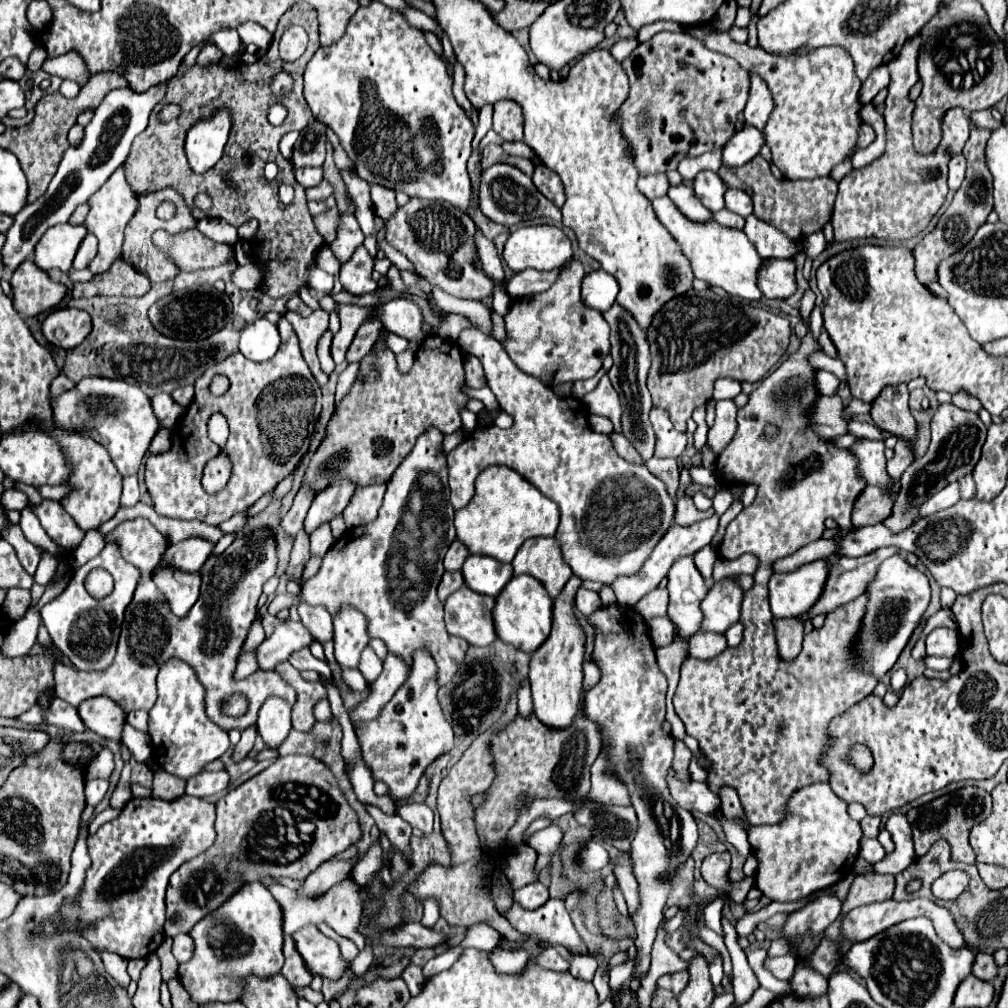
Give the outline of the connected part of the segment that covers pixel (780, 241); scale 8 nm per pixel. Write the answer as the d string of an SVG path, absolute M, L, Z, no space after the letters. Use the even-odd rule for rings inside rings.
M756 216L746 218L744 232L752 240L760 256L766 260L768 258L792 258L800 250L800 242L794 242L792 238L784 236L782 230L774 228L772 224Z

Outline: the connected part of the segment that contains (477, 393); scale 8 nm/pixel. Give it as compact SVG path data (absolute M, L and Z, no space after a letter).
M464 384L464 388L466 388L464 392L466 392L466 396L468 396L468 398L476 398L476 400L484 402L484 406L486 406L486 408L488 408L488 406L490 406L490 408L498 408L498 406L496 406L498 402L496 402L496 398L492 396L492 392L490 392L490 388L488 388L488 386L484 386L484 388L480 388L480 390L474 390L474 388L470 388L470 386L466 386L466 384Z

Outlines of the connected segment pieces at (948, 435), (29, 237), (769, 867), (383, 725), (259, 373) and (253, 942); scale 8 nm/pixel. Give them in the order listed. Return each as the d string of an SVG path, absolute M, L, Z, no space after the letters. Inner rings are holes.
M940 404L940 408L934 412L932 416L932 442L928 452L922 458L916 458L906 472L902 474L902 488L896 496L896 504L894 510L890 514L890 518L884 520L884 526L890 532L902 532L908 526L912 526L918 520L918 510L920 506L936 492L940 492L944 486L948 486L950 482L956 482L958 478L972 474L974 466L980 460L982 454L982 444L986 440L986 426L984 422L972 414L966 412L954 404Z
M166 82L152 86L148 92L138 94L130 88L118 88L106 94L102 104L94 110L92 120L84 128L84 138L78 146L70 146L64 152L64 158L60 162L60 168L56 176L52 178L48 192L42 196L42 200L36 200L28 204L16 218L14 226L6 234L6 244L2 252L2 264L10 272L14 272L36 248L36 242L40 236L56 224L68 222L72 212L92 196L92 192L100 190L100 186L112 176L112 172L128 158L128 150L134 142L134 138L146 130L148 118L156 104L160 104L166 96Z
M812 784L794 792L788 802L788 816L774 826L752 826L748 840L760 860L756 888L762 896L778 902L794 902L816 890L828 888L848 872L858 858L862 828L848 816L848 804L840 800L828 784Z
M418 648L412 654L410 678L400 686L392 700L370 722L356 724L356 736L362 756L376 780L390 786L392 800L402 800L414 792L424 770L442 754L454 748L454 730L444 718L438 704L438 666L428 648Z
M282 318L278 322L278 328L280 328L282 344L272 360L256 364L252 360L246 360L242 354L232 354L226 360L216 362L212 368L208 368L200 376L200 380L196 380L198 404L196 404L196 396L194 396L194 402L190 404L186 416L182 418L182 428L178 424L174 430L176 436L172 436L172 448L164 454L150 456L145 465L145 484L148 486L152 500L154 500L154 510L158 514L168 516L168 518L178 518L178 520L200 520L200 522L218 526L220 522L232 518L234 514L246 512L258 498L262 498L270 490L274 490L278 486L278 482L284 480L300 464L302 456L308 452L310 438L314 432L314 422L318 420L320 410L322 410L320 388L318 388L318 382L314 380L308 364L302 358L300 342L298 342L298 338L294 338L292 324L286 318ZM216 374L224 374L230 380L230 388L222 396L210 394L210 382ZM216 412L224 414L230 424L230 438L226 442L226 452L232 460L232 478L222 492L218 492L216 496L210 496L204 492L200 480L202 480L204 464L220 452L212 440L206 440L206 436L208 436L206 424L208 424L210 416Z
M260 882L244 884L236 894L232 894L216 912L204 916L190 932L194 938L194 956L180 964L178 974L182 986L188 990L190 998L196 1004L210 1004L210 1002L236 1002L244 994L244 980L248 976L256 976L260 980L272 978L282 970L284 956L282 956L282 910L272 894Z

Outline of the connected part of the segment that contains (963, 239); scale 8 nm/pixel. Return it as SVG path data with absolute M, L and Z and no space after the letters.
M972 128L970 138L964 146L964 158L968 162L968 172L966 172L966 180L960 186L960 190L954 194L952 204L948 206L948 210L940 216L936 228L926 234L916 248L912 250L914 260L916 260L916 276L922 284L930 284L936 278L936 264L940 264L940 260L944 260L944 256L950 256L952 252L958 252L960 248L964 248L972 236L976 234L976 230L986 222L988 214L992 212L992 174L984 162L984 148L986 142L990 138L990 130L986 128Z

